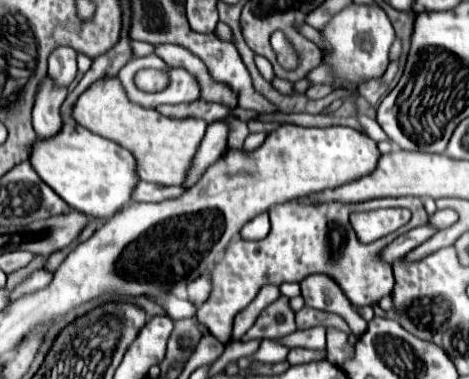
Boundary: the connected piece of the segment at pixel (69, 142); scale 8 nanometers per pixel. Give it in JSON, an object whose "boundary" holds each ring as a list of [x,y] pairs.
{"boundary":[[[129,27],[121,31],[121,39],[113,51],[101,55],[101,59],[93,61],[91,69],[83,75],[79,85],[67,95],[65,107],[61,107],[61,115],[65,115],[65,127],[61,129],[61,135],[57,139],[39,139],[33,145],[33,155],[29,157],[33,169],[39,173],[39,177],[71,207],[77,209],[91,219],[109,219],[117,211],[121,211],[127,203],[131,203],[133,191],[137,183],[141,181],[137,175],[137,159],[131,151],[121,147],[119,143],[105,139],[101,135],[95,135],[93,131],[79,125],[73,117],[73,105],[81,91],[87,91],[95,81],[103,77],[117,77],[121,67],[133,57],[131,39],[129,39]]]}

